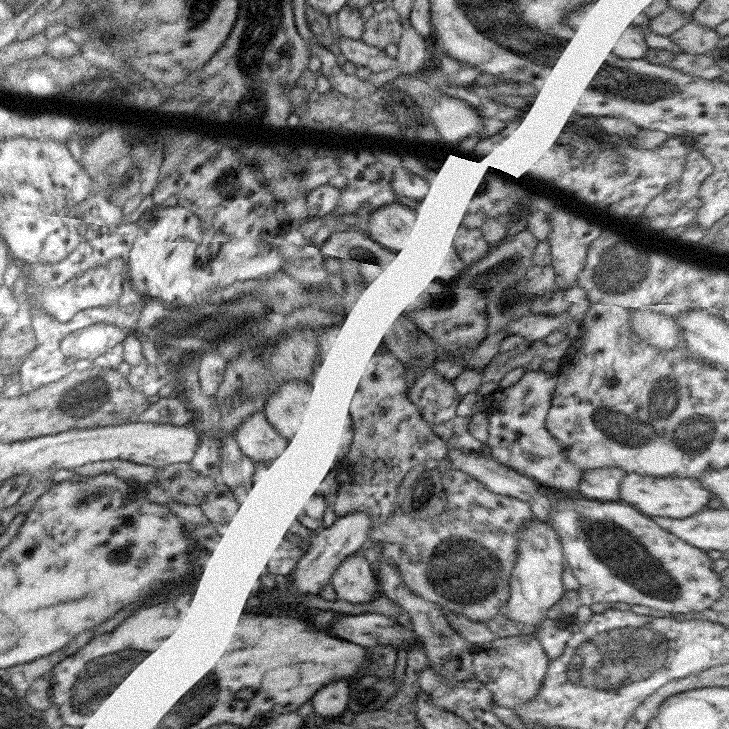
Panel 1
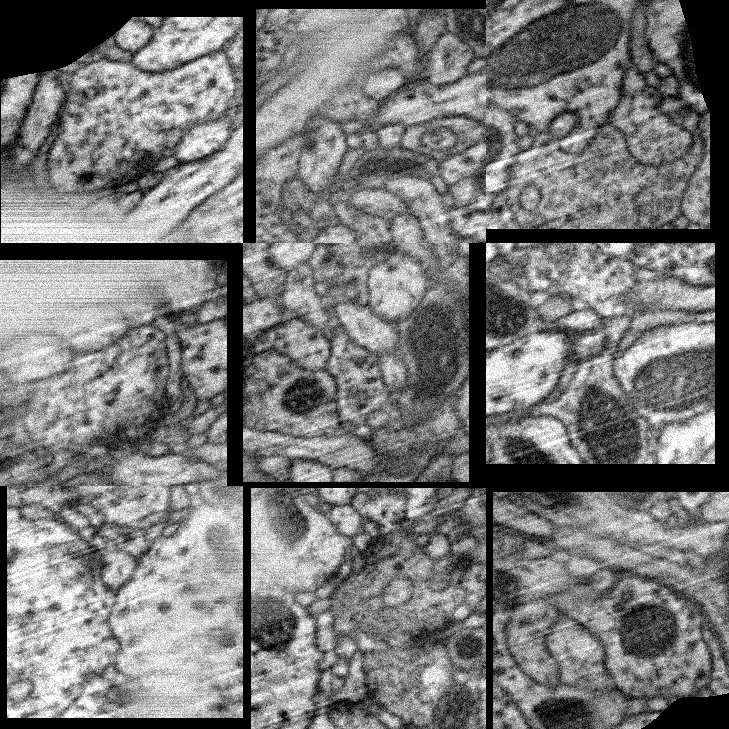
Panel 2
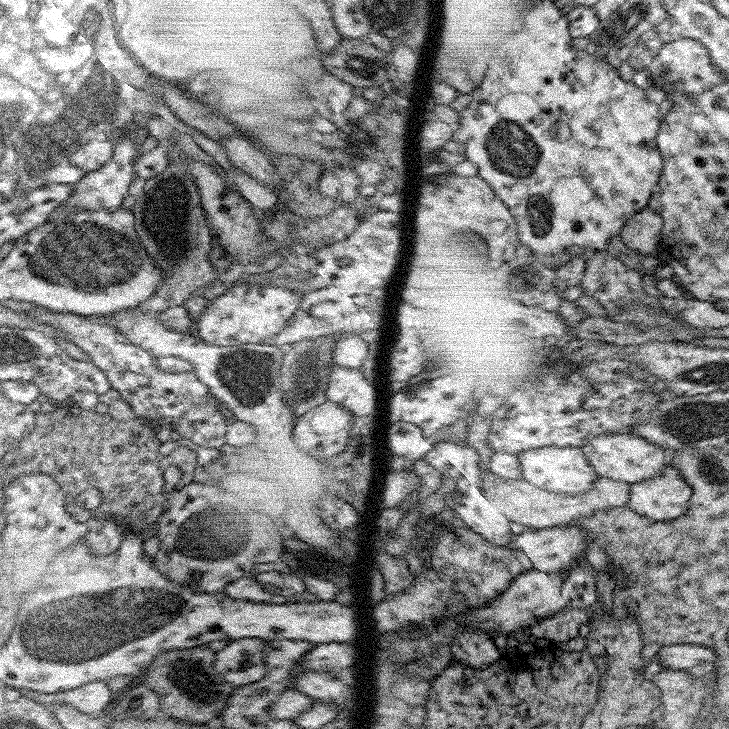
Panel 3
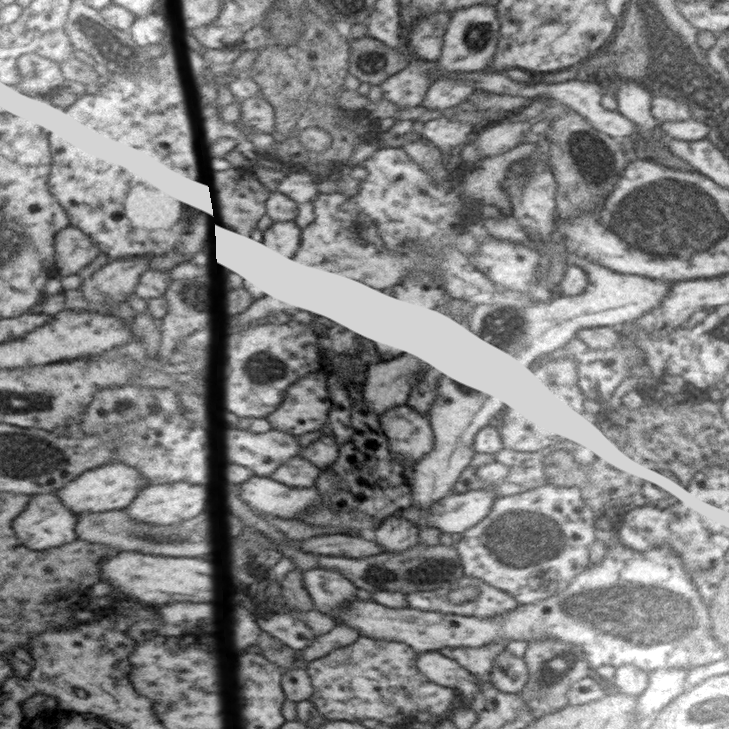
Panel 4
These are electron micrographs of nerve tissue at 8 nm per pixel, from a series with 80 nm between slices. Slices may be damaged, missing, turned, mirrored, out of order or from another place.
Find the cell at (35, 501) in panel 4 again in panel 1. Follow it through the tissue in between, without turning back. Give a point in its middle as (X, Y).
(719, 530)

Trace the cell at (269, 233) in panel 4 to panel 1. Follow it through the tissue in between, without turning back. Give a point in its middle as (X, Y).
(397, 228)

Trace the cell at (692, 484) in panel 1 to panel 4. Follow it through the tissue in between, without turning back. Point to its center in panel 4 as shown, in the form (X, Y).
(172, 503)

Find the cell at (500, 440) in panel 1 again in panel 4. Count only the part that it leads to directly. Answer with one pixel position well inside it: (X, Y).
(262, 453)

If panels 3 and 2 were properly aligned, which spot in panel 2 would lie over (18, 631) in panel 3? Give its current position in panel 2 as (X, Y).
(621, 23)

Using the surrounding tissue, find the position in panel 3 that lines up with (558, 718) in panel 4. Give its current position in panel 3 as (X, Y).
(173, 719)

